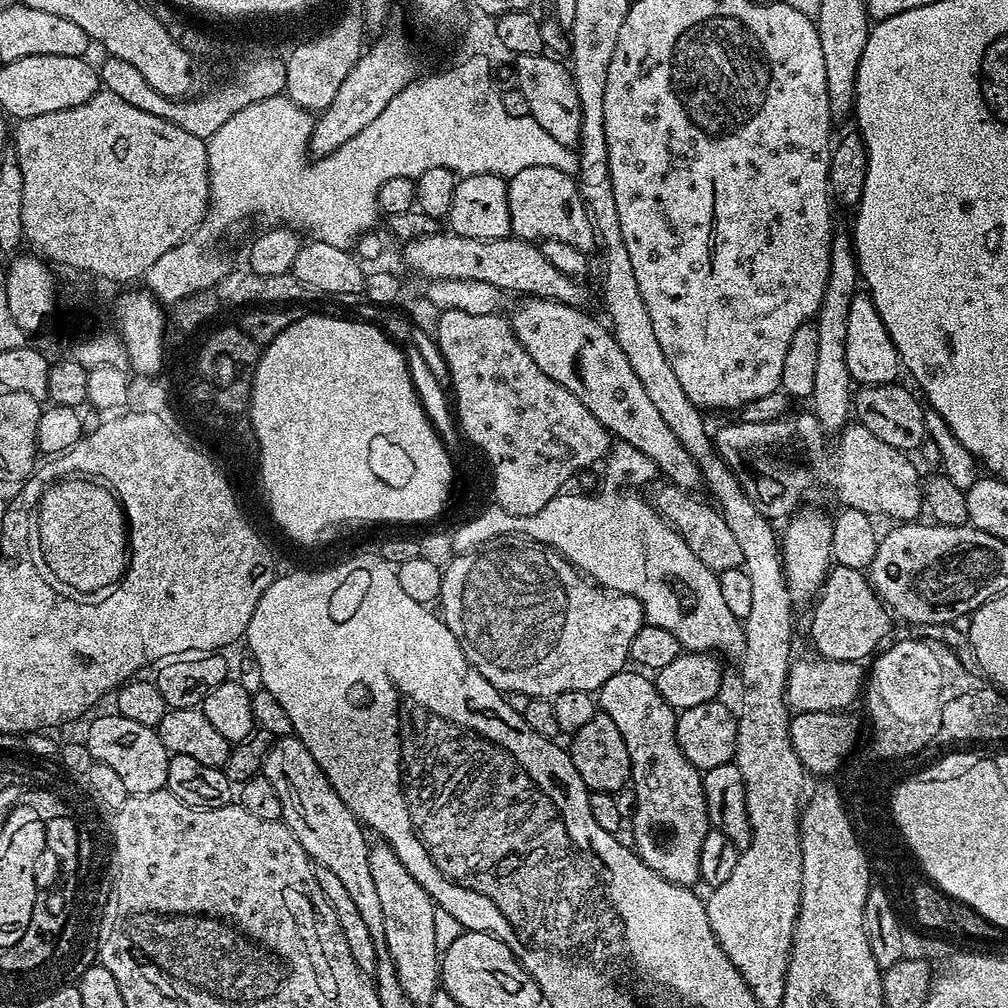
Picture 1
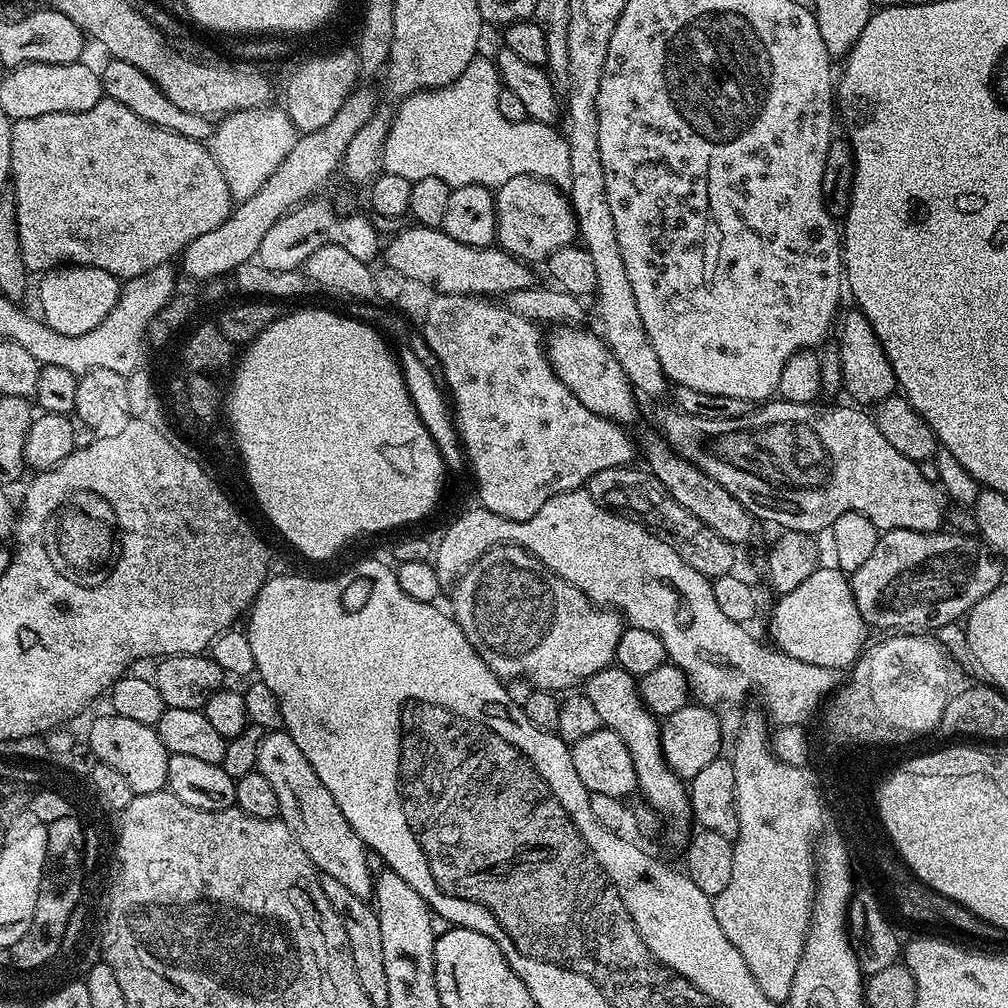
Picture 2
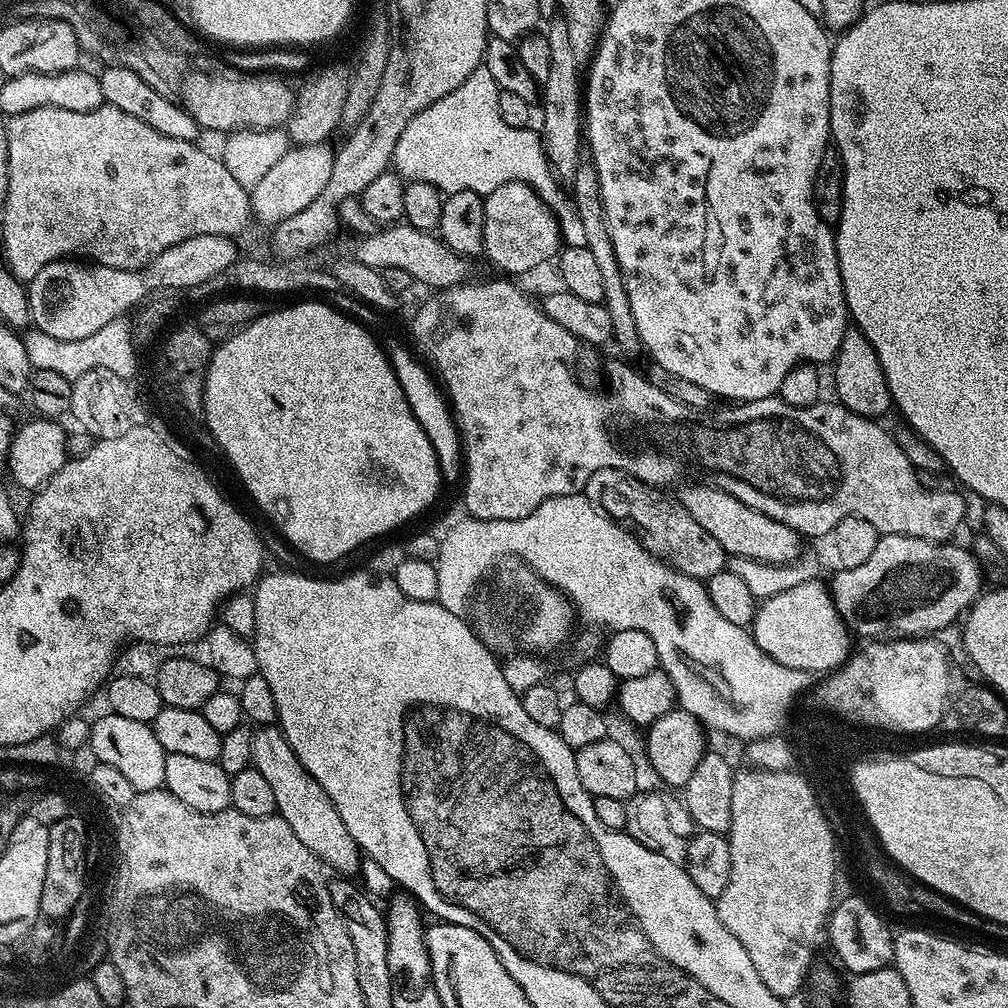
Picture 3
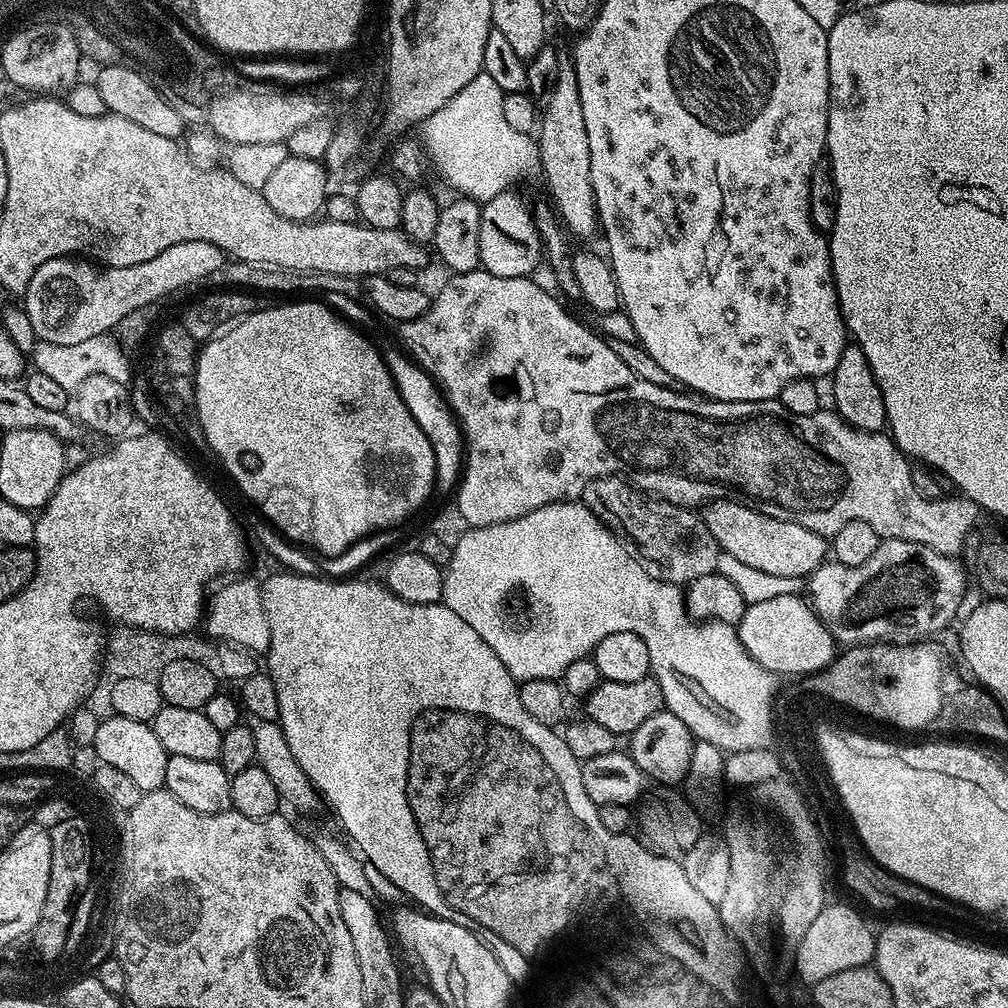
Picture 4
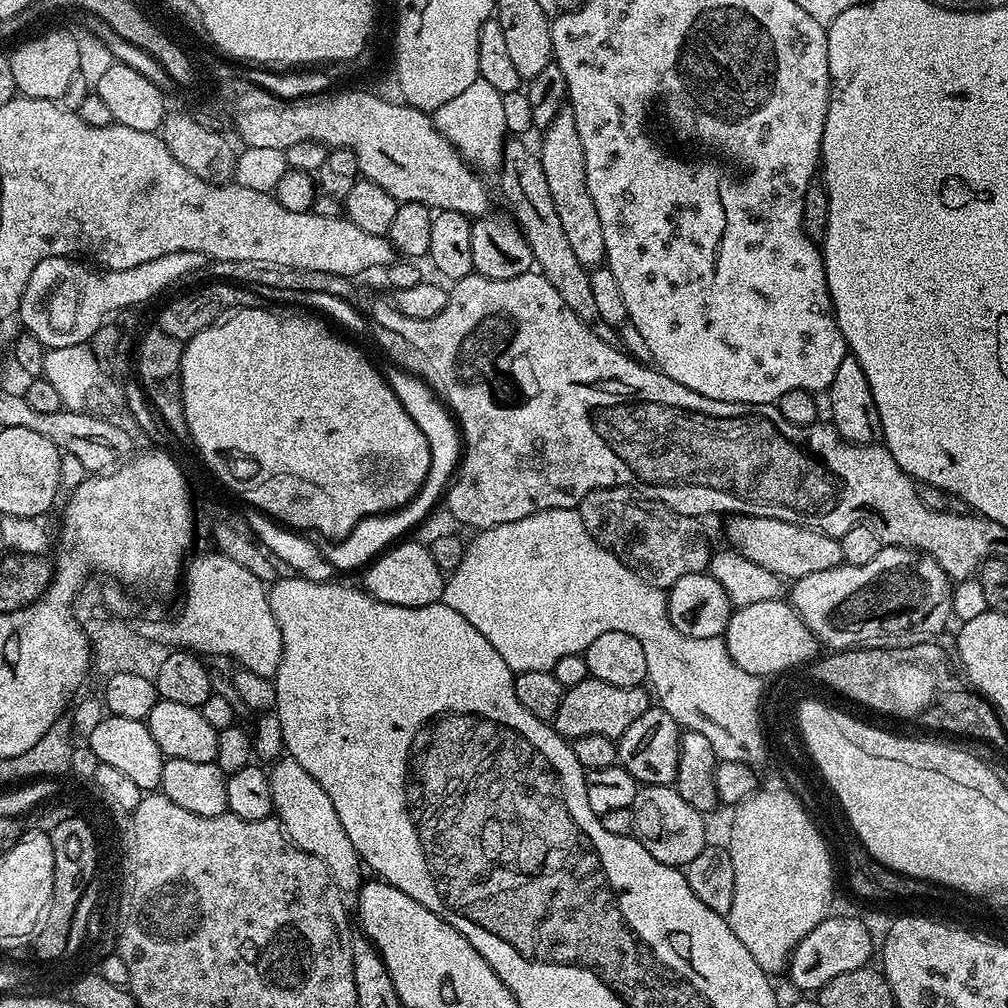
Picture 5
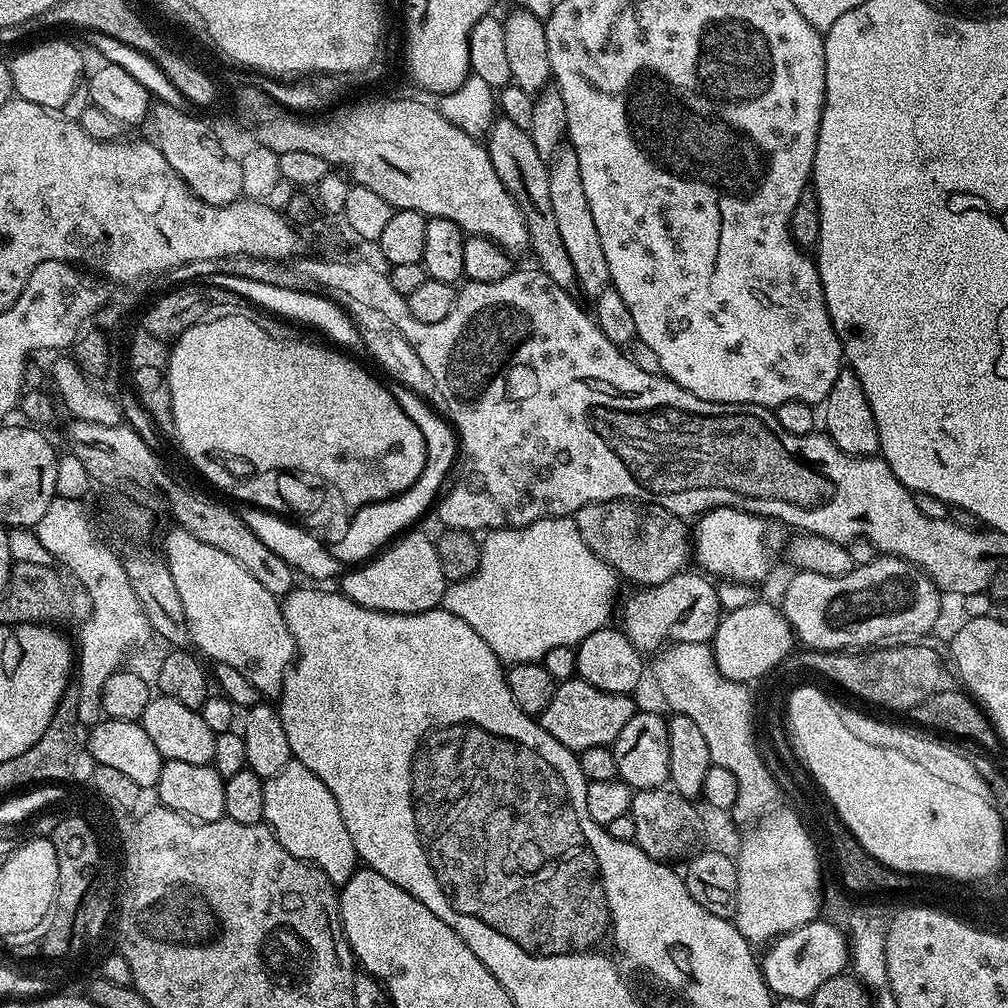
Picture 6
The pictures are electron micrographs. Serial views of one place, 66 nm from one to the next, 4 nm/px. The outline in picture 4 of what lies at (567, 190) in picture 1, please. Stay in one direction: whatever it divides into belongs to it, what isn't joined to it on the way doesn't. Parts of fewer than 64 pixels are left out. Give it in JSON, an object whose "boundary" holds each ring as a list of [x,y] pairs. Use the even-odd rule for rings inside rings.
{"boundary":[[[516,190],[483,201],[478,226],[478,254],[480,268],[498,278],[531,277],[532,271],[542,264],[540,236],[535,228],[533,209],[524,205]]]}

